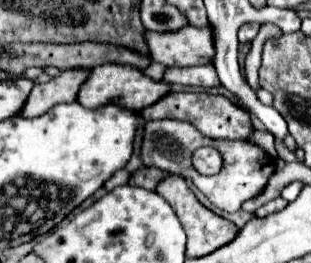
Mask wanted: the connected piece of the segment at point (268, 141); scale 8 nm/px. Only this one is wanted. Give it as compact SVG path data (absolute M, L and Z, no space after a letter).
M254 130L254 134L250 136L250 142L254 142L254 144L263 148L263 150L266 151L267 154L270 153L273 158L277 158L278 154L275 148L275 138L268 131Z

